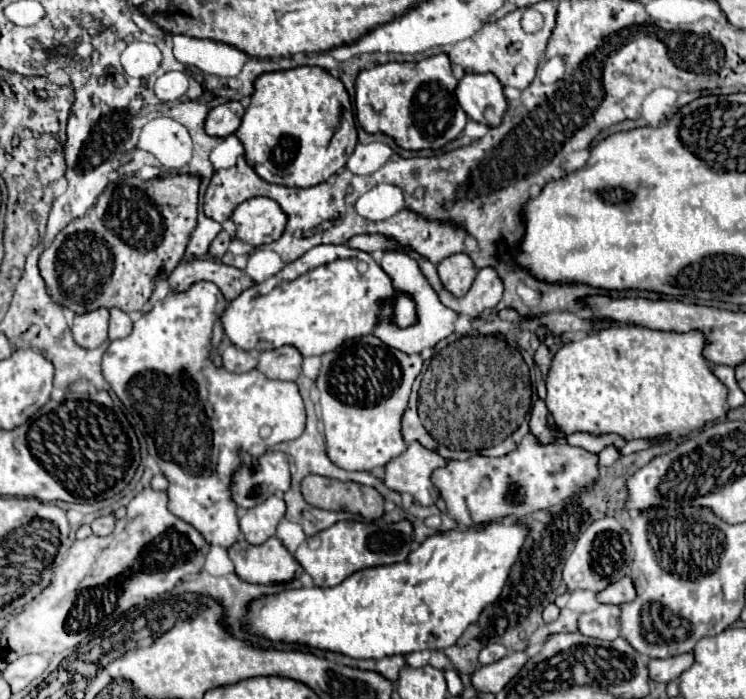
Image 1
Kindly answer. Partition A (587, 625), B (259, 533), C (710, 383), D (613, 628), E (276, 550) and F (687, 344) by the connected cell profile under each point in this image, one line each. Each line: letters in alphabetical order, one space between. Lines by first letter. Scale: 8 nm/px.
A D
B
C F
E

